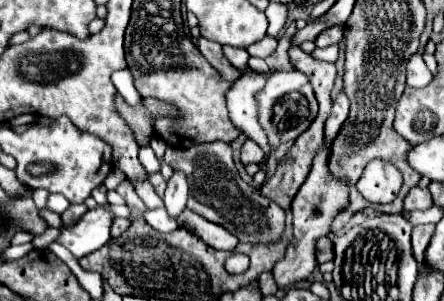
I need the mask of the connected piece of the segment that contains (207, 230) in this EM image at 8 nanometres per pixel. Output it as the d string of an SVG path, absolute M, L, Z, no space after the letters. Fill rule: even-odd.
M184 210L180 216L178 216L178 224L192 230L202 242L206 242L208 246L213 248L220 248L220 250L226 250L226 252L234 252L236 244L238 244L238 238L226 230L224 226L220 224L214 224L190 210Z

